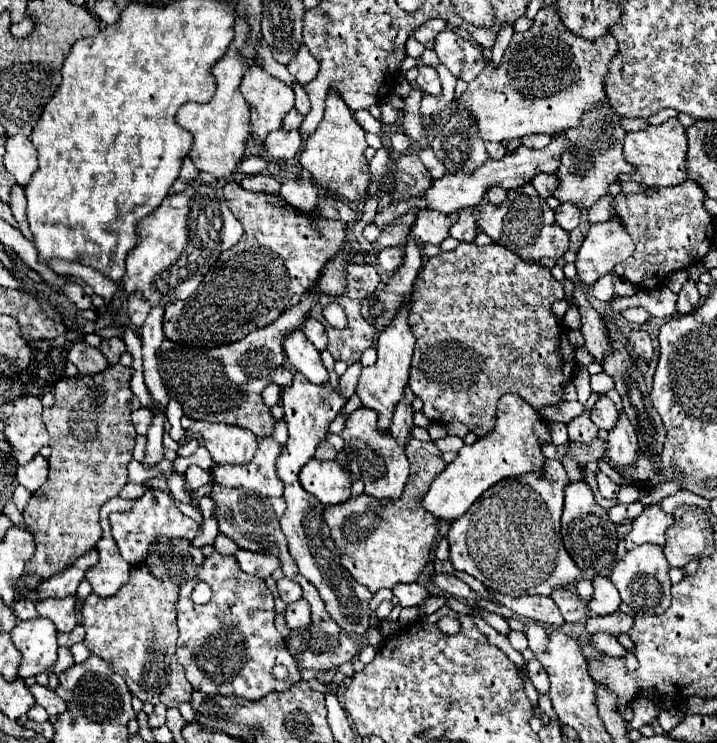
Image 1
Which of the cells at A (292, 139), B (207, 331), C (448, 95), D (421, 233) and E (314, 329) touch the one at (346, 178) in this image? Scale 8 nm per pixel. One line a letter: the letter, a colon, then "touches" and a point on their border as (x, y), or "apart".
A: touches (301, 149)
B: touches (339, 198)
C: apart
D: apart
E: apart

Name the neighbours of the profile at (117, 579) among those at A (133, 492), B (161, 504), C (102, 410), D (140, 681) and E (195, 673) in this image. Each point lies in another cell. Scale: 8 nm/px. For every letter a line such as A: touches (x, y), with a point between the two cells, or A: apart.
A: touches (125, 499)
B: touches (114, 538)
C: touches (99, 520)
D: touches (118, 590)
E: apart

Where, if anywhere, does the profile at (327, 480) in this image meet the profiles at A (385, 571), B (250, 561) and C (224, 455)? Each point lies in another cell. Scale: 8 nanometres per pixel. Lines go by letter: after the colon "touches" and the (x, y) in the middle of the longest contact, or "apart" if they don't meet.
A: touches (338, 503)
B: apart
C: apart

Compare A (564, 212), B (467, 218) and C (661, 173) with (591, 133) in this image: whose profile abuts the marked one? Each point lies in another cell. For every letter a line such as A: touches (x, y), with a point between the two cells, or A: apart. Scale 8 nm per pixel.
A: touches (574, 205)
B: apart
C: touches (625, 159)

